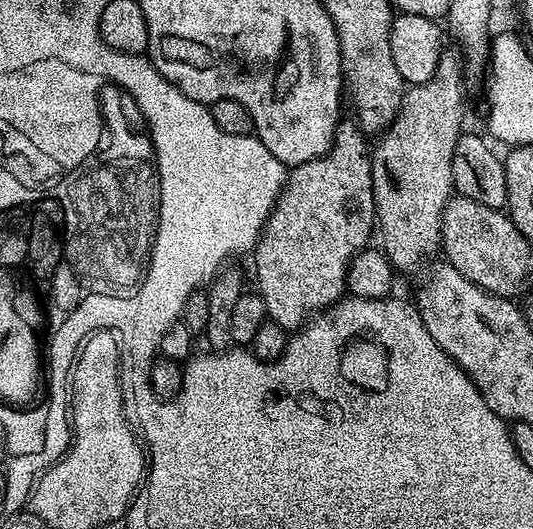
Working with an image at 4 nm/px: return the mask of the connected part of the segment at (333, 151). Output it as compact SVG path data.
M341 119L336 138L325 156L314 158L287 173L284 188L264 223L256 242L256 284L264 299L267 319L278 322L285 330L296 330L313 314L331 308L345 295L350 262L363 248L369 247L377 227L374 190L372 189L372 157L367 135L355 119Z

